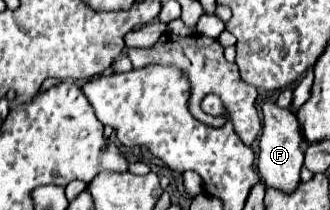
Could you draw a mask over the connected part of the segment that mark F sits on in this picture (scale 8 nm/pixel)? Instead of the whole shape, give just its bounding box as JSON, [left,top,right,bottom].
[258,101,304,193]

